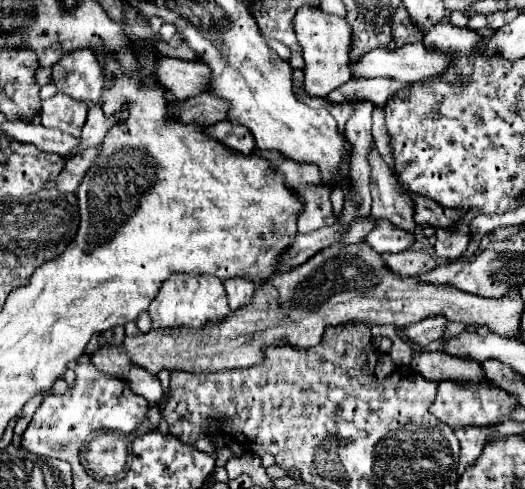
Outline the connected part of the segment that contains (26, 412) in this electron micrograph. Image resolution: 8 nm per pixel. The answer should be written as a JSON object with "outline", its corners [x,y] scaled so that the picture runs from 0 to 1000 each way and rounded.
{"outline":[[[99,800],[91,802],[91,806],[72,808],[72,810],[65,810],[65,814],[59,814],[42,834],[38,855],[48,851],[61,853],[67,840],[70,838],[72,830],[80,824],[82,816],[95,806],[99,806]]]}

